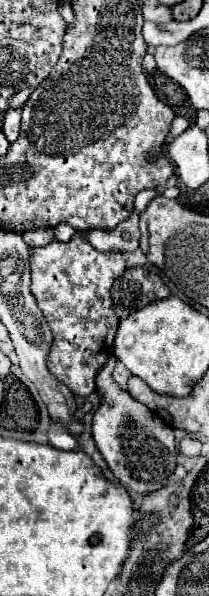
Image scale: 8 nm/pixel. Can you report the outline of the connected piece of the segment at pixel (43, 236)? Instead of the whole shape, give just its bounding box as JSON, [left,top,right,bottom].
[22,228,54,248]

